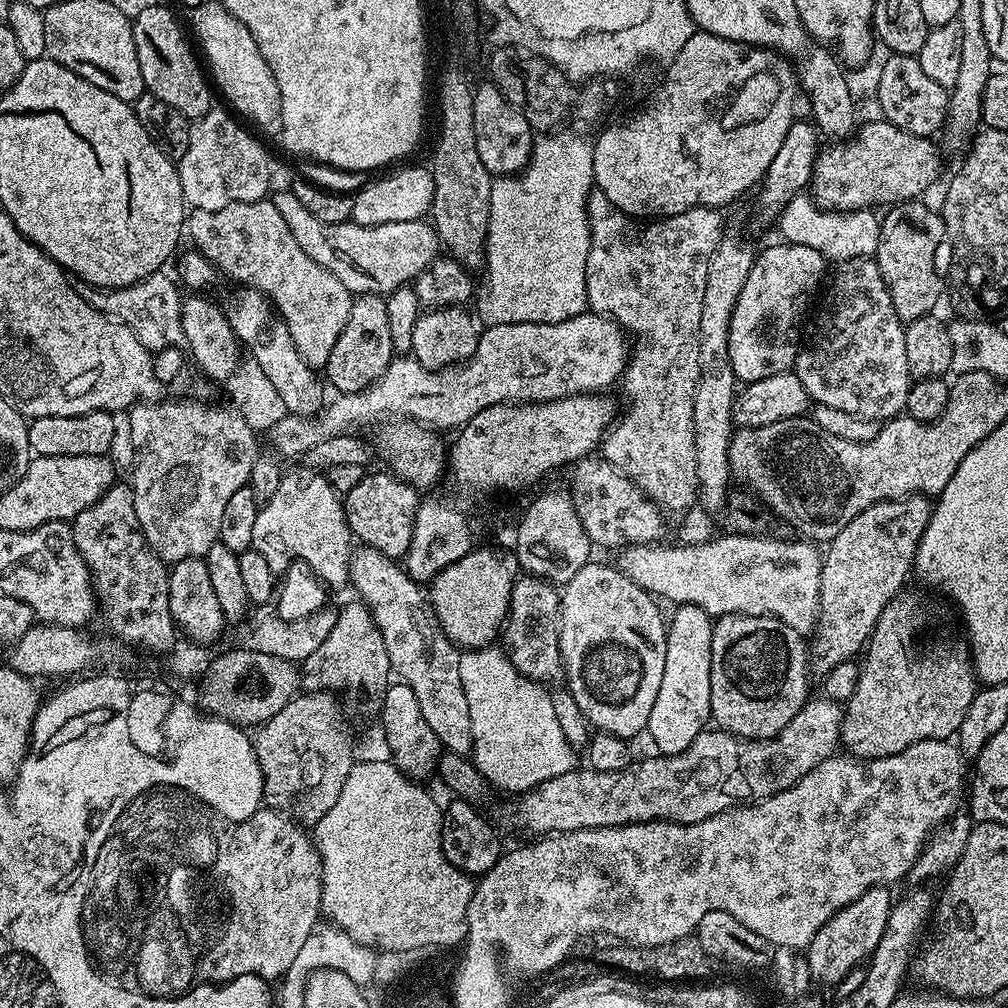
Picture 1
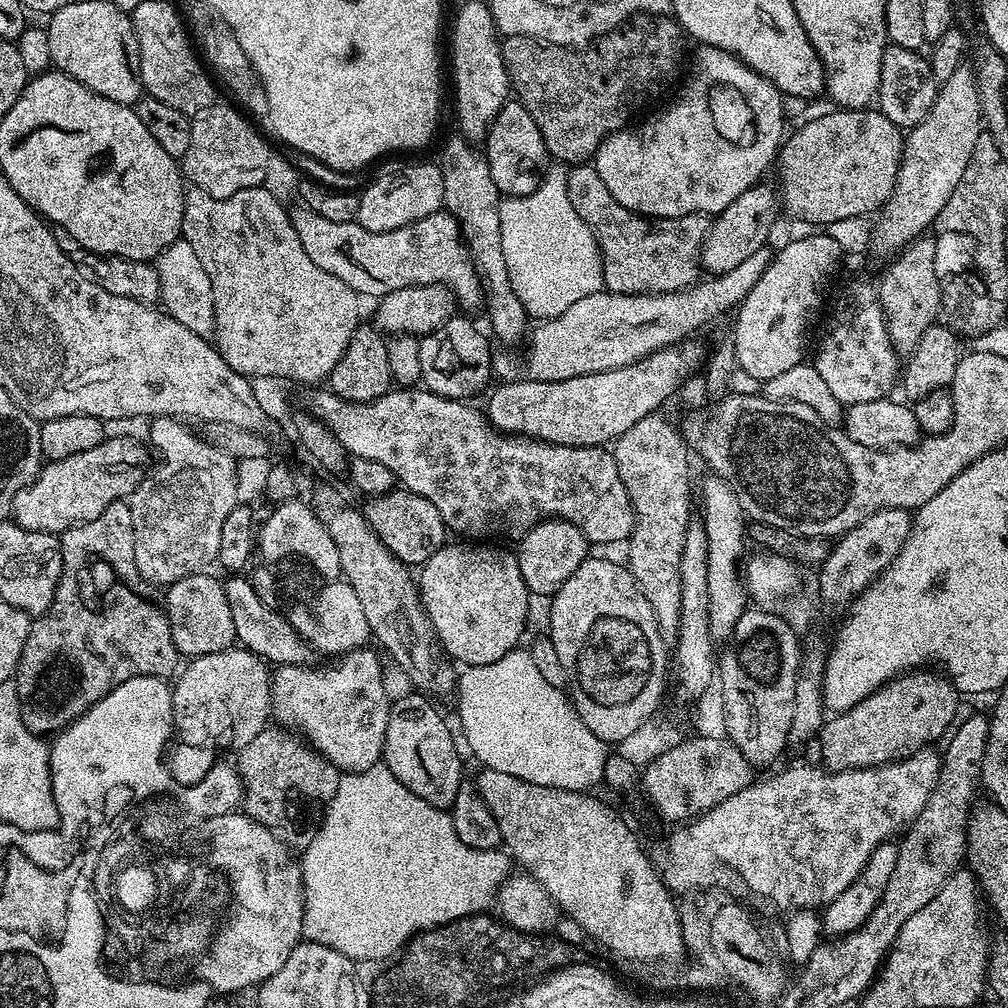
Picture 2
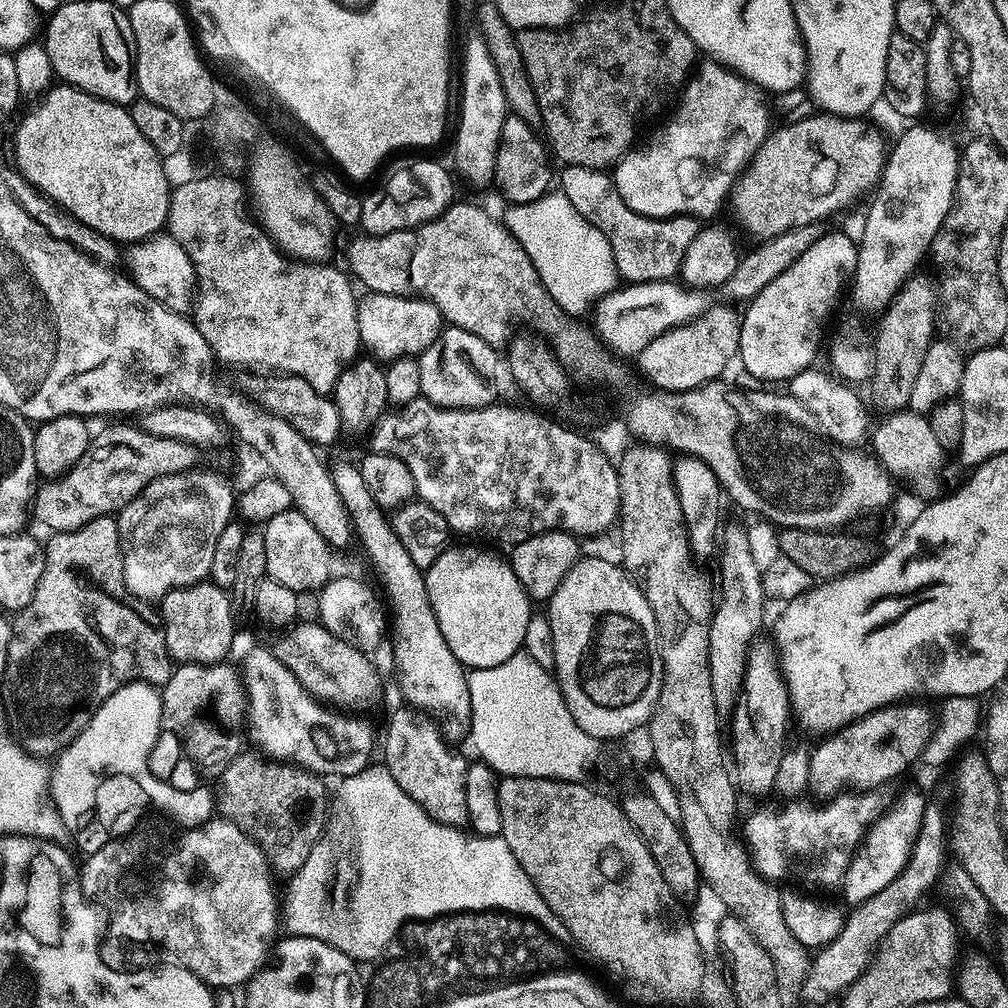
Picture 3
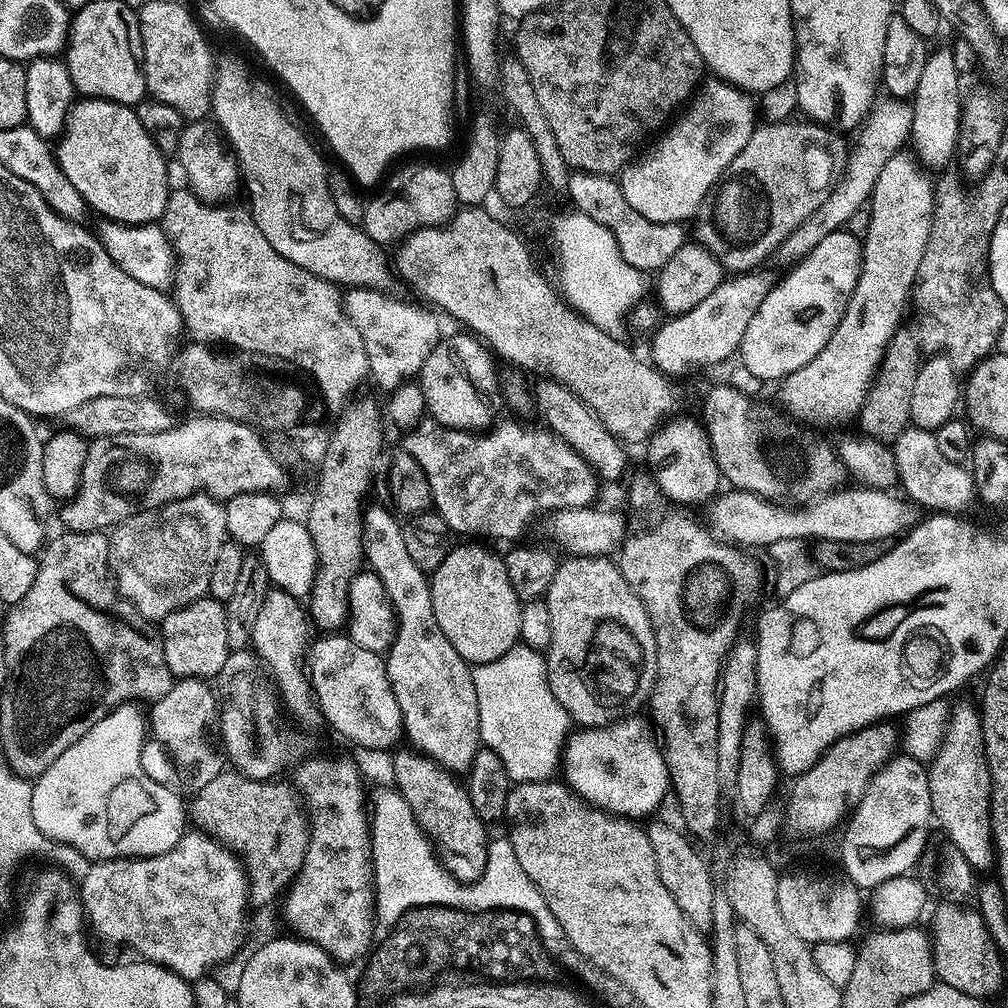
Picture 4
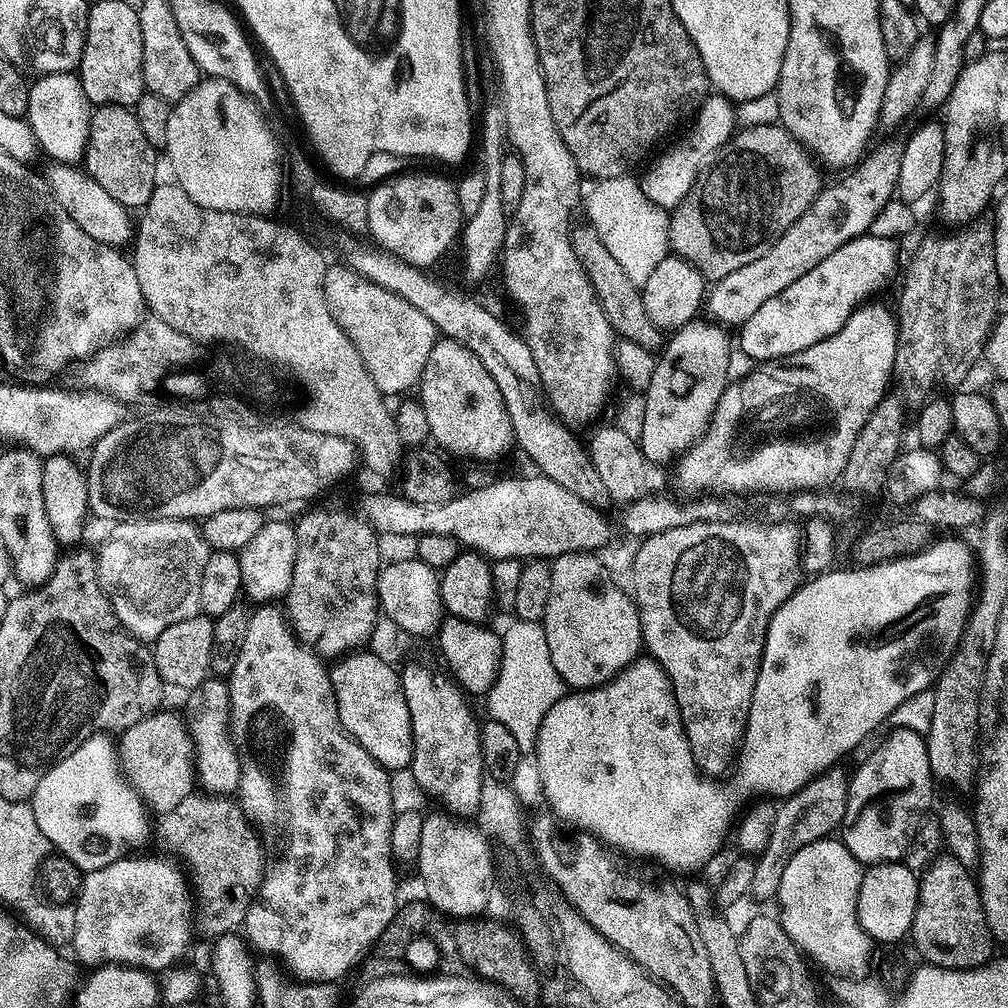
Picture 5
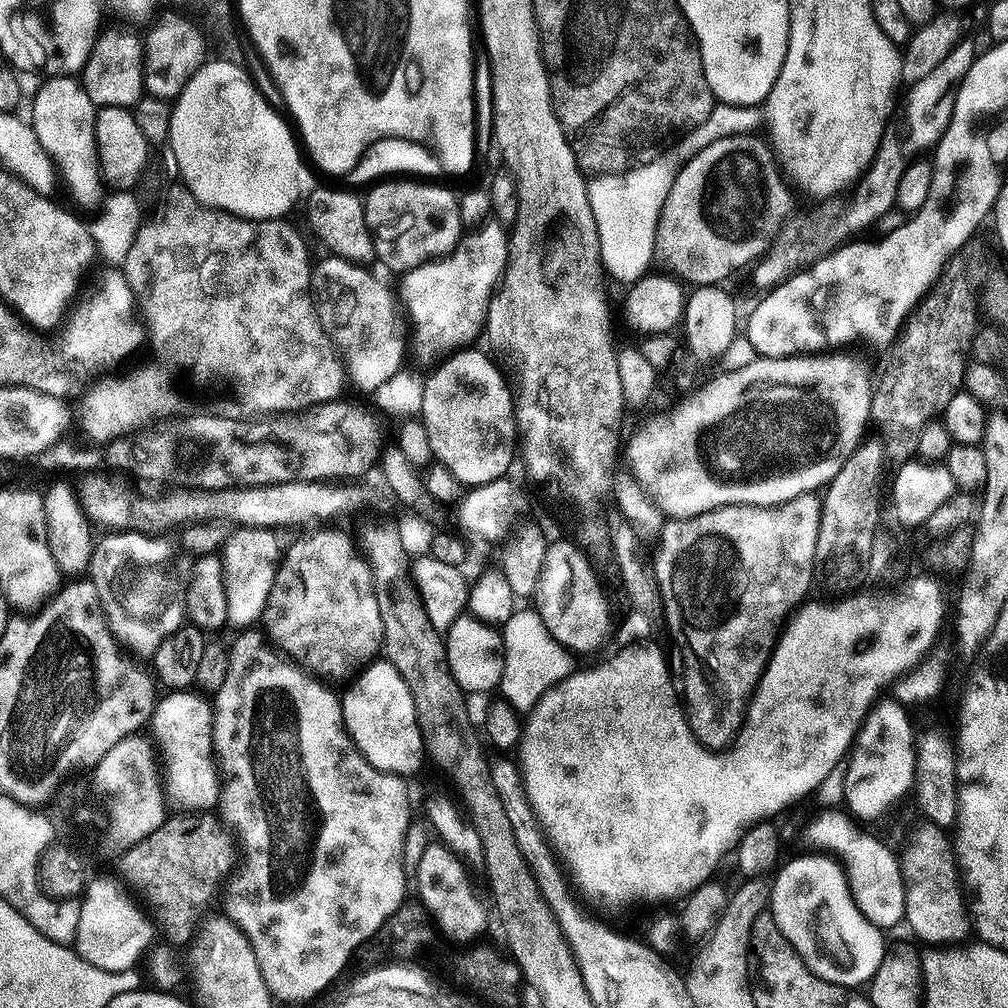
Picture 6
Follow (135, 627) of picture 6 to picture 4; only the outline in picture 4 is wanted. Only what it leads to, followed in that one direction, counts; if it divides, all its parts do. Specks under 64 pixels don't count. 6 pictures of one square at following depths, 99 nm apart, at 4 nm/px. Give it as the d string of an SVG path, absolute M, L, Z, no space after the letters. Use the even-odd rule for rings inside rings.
M207 494L188 496L184 500L175 500L169 504L162 505L160 508L145 511L143 514L129 515L127 519L117 523L111 529L108 542L108 567L112 570L113 580L116 581L116 590L123 599L129 600L138 610L138 614L142 614L146 620L153 622L162 621L170 614L174 614L174 610L182 610L186 606L190 606L195 600L200 600L202 597L208 595L210 570L214 570L214 562L218 562L218 550L222 550L227 536L228 531L226 530L226 510L224 509L224 504L215 497Z

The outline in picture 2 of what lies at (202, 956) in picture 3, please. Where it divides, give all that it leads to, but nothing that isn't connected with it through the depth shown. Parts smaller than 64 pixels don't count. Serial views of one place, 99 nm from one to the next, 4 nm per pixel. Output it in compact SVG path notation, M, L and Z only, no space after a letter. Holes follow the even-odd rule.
M237 810L217 816L214 824L216 838L216 860L228 868L228 873L233 877L236 889L235 911L232 915L230 926L225 929L224 936L217 941L212 951L212 956L204 961L203 969L198 973L199 979L213 988L217 993L240 992L243 988L259 986L266 978L278 974L282 970L290 952L296 944L301 942L304 931L302 918L304 917L304 886L298 886L298 873L300 866L294 866L294 856L287 844L278 846L277 838L266 826L257 820L251 820L243 811ZM258 856L268 856L270 862L270 886L266 888L260 860Z

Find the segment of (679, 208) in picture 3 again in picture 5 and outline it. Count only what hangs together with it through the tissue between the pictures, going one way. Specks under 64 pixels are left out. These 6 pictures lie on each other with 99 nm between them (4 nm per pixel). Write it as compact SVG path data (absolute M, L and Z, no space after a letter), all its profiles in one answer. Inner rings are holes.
M709 95L697 110L690 127L692 129L673 148L665 147L663 149L665 152L649 166L648 173L642 176L644 197L659 208L665 210L676 208L682 202L682 198L686 198L686 194L690 194L690 190L705 169L720 155L724 145L732 139L738 128L733 101L729 100L727 96Z

